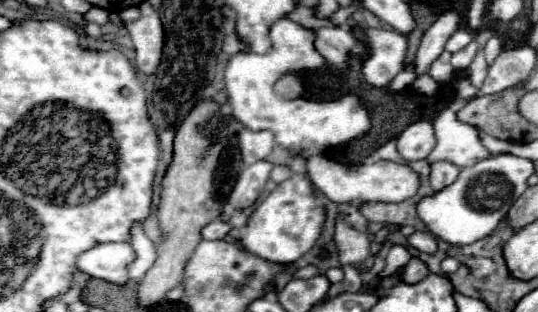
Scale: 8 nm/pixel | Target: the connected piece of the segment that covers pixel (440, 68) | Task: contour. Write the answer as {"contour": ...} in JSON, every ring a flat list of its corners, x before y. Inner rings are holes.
{"contour":[[444,51,444,53,432,63,432,67,430,67,428,73,430,73,438,83,448,83,448,81,452,81,454,69,452,69,452,65,450,65,450,59,452,59,452,53,450,53,450,51]]}

